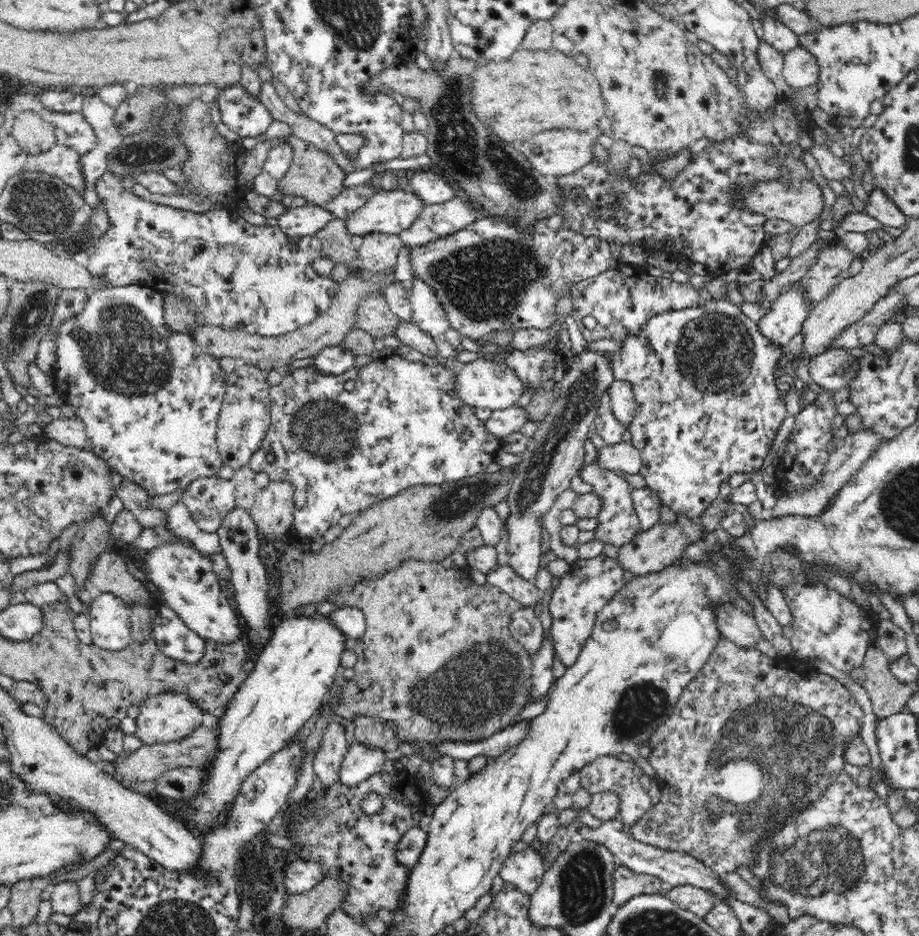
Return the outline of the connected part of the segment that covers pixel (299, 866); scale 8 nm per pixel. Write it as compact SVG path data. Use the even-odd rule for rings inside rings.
M300 859L290 862L284 871L284 884L289 893L301 894L315 888L325 877L321 864Z

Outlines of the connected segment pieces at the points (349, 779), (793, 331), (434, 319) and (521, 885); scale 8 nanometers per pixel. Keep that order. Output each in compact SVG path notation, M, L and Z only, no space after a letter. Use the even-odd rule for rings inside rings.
M357 742L348 747L340 769L340 783L356 786L382 771L387 760L396 761L401 756L413 754L412 743L402 742L398 749L384 752L381 748Z
M798 283L781 294L758 321L760 333L777 348L784 348L801 332L801 327L812 306L800 293Z
M413 274L412 287L408 294L414 323L418 328L432 338L444 335L451 325L447 312L432 287L423 278Z
M528 846L504 861L499 876L504 883L512 884L516 890L530 896L538 889L546 872L542 856Z

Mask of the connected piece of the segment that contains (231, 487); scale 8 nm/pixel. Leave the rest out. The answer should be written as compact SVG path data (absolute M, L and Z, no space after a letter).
M218 475L200 478L184 487L179 500L200 530L216 533L225 516L236 508L235 484Z

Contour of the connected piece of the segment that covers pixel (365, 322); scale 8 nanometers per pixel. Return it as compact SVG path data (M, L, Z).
M368 295L357 310L356 328L366 331L374 339L393 336L401 324L384 296Z

